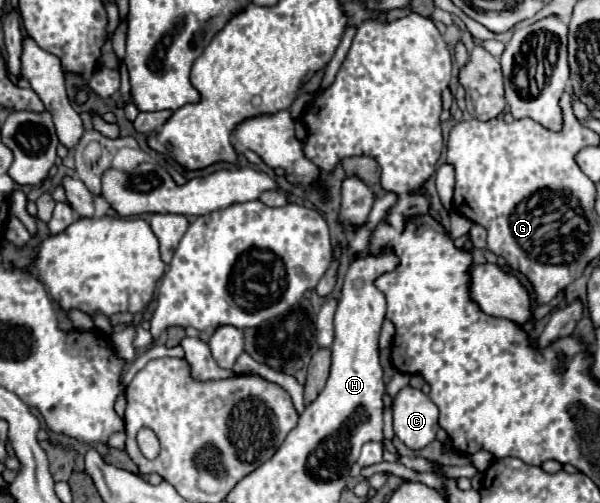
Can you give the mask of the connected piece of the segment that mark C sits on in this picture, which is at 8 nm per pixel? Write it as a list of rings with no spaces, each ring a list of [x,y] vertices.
[[[411,385],[403,387],[393,399],[393,429],[409,449],[423,449],[435,439],[437,415],[435,403]]]

